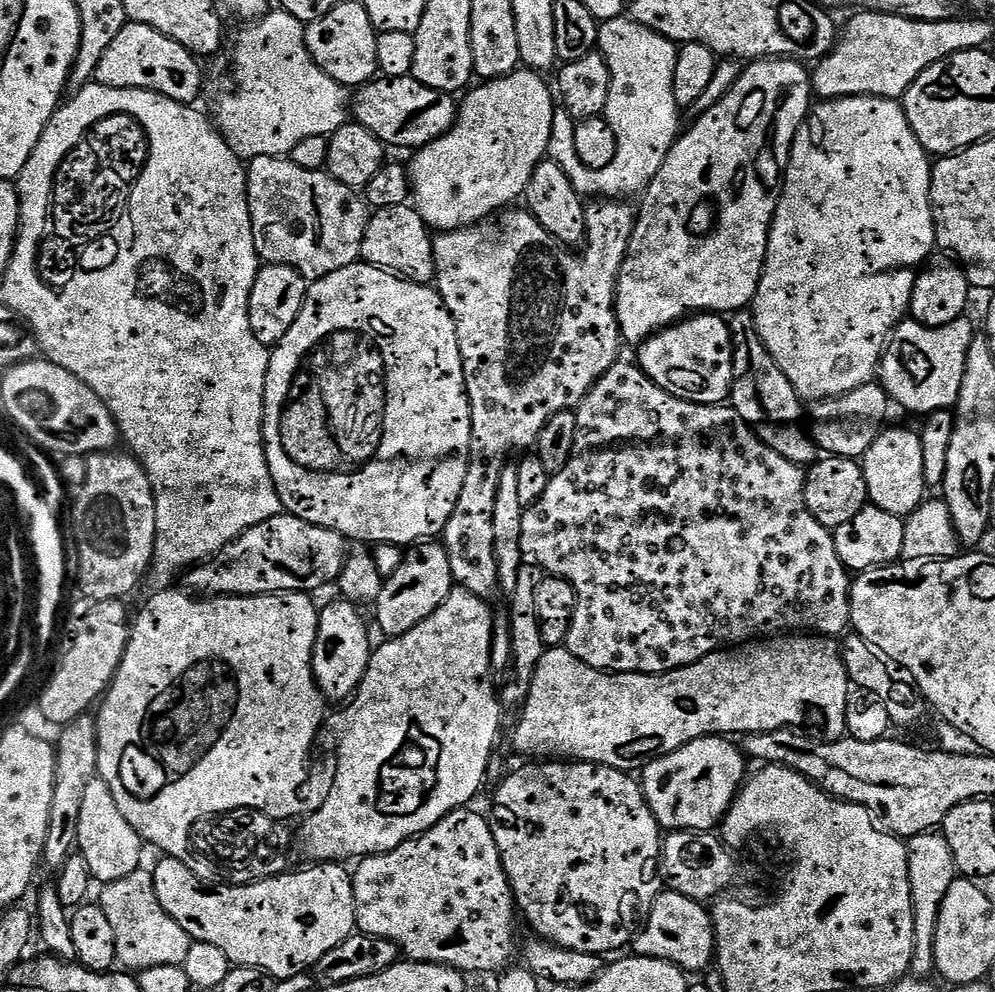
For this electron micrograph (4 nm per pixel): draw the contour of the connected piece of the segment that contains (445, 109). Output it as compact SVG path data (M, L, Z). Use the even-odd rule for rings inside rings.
M411 76L402 78L373 78L355 89L350 100L350 116L370 134L374 134L389 149L419 150L442 138L454 126L458 100L453 93L439 92L422 86Z

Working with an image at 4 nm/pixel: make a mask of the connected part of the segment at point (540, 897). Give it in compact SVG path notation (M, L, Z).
M528 762L525 768L512 772L500 784L496 797L492 800L490 823L494 842L500 851L502 866L508 875L516 907L528 919L530 927L539 939L558 948L571 952L585 952L591 956L616 952L635 941L644 921L652 912L654 902L662 891L662 829L654 818L644 797L641 781L635 775L611 768L605 764L585 764L583 762Z

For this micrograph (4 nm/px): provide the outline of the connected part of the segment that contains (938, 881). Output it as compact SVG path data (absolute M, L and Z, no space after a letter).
M936 830L923 832L907 841L908 865L910 866L910 890L914 906L914 934L916 935L916 959L924 972L932 972L934 961L934 934L938 930L938 914L942 910L942 902L950 890L950 886L958 879L954 854L950 854L950 846L946 838Z

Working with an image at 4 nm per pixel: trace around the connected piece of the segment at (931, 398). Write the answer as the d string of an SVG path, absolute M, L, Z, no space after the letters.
M905 318L896 326L892 333L884 356L880 359L878 380L885 392L893 401L896 400L908 412L920 412L927 414L938 410L955 409L960 391L962 390L962 378L966 374L966 358L973 340L978 335L978 329L968 321L961 318L950 322L941 328L931 328L911 318Z

